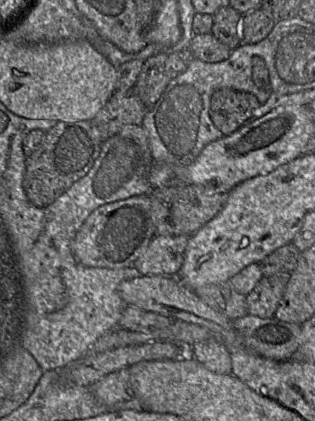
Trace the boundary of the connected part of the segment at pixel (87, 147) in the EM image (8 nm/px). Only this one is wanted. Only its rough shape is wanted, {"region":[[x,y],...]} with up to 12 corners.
{"region":[[58,122],[26,158],[23,187],[46,207],[82,178],[103,137]]}

